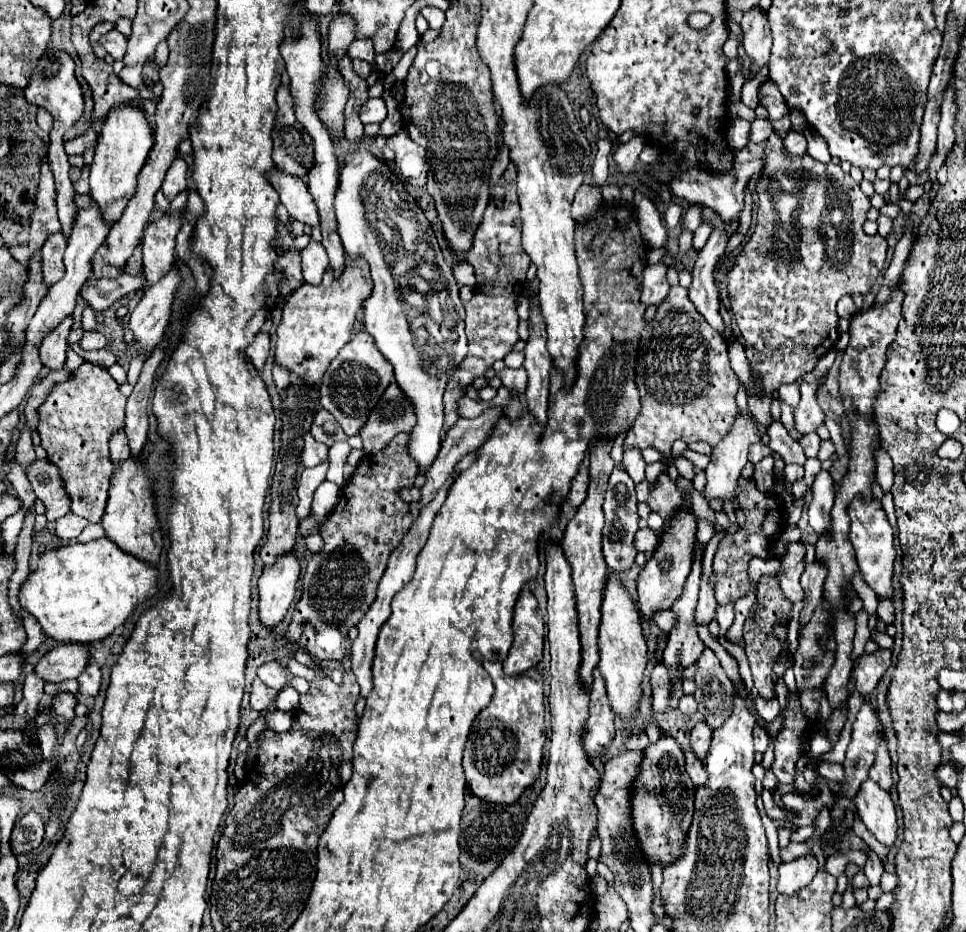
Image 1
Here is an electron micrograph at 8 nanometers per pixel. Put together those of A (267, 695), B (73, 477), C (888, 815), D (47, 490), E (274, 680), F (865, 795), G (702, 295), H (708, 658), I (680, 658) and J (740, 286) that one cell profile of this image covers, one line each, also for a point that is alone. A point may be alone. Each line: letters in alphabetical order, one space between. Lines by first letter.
A
B
C F
D
E
G
H
I
J

